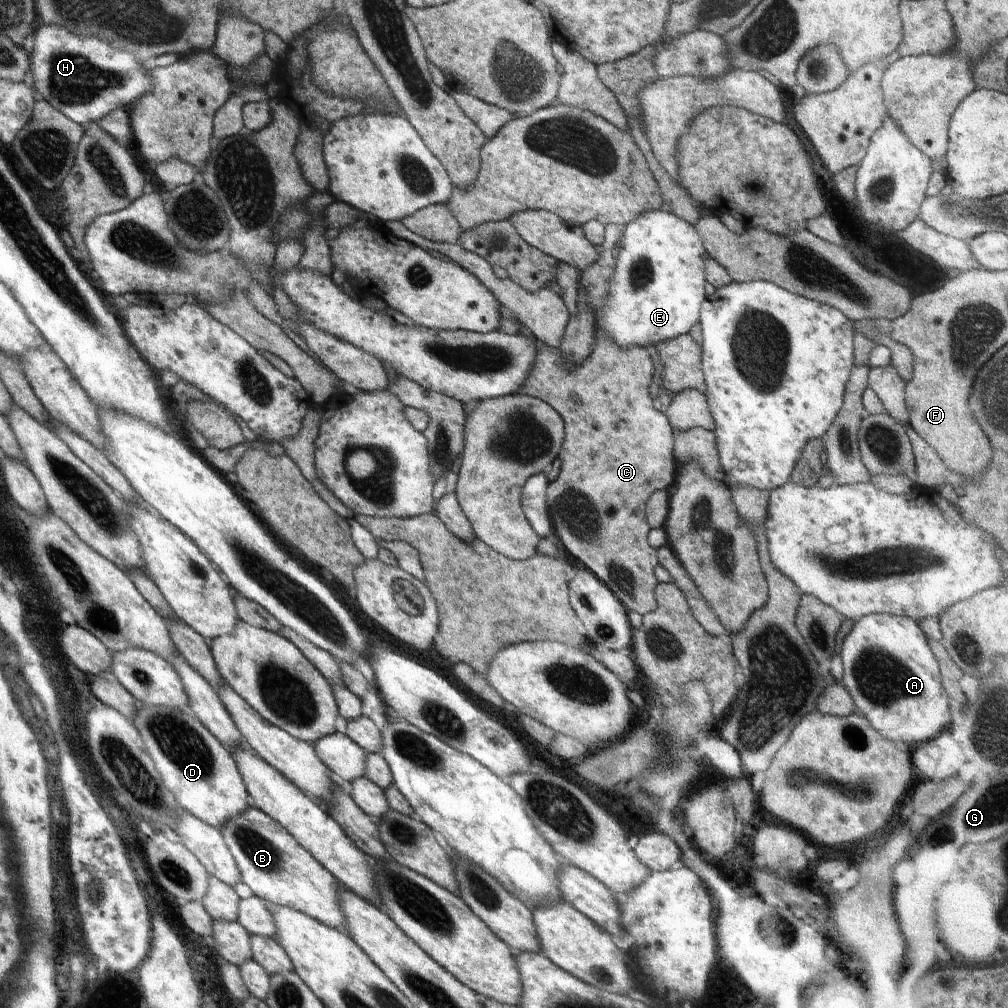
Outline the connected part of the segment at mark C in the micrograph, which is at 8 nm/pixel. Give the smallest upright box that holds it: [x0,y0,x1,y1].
[518,324,678,615]

